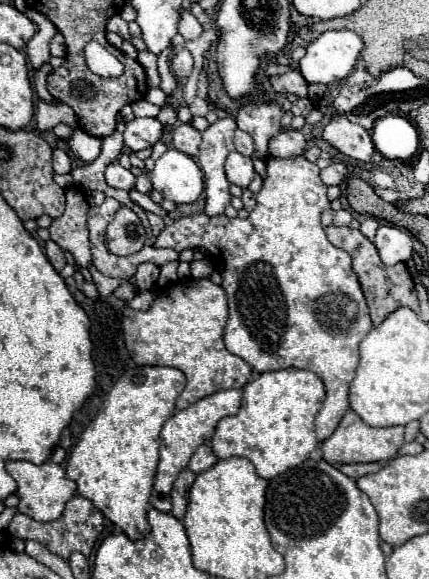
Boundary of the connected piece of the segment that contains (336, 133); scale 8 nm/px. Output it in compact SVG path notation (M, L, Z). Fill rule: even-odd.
M336 115L324 127L322 137L330 145L334 145L338 151L342 151L348 157L358 159L358 161L372 161L372 155L376 151L370 133L356 123L350 123L344 115Z

